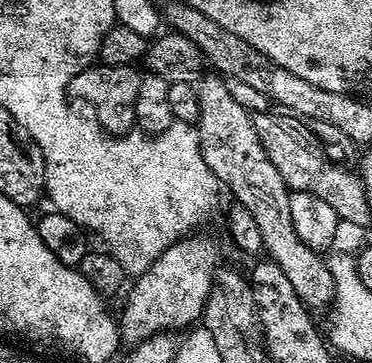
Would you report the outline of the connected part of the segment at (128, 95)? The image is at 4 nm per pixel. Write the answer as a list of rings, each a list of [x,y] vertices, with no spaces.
[[[99,62],[89,66],[81,74],[69,78],[69,86],[65,87],[64,107],[70,111],[73,122],[96,125],[106,137],[126,136],[132,131],[135,128],[137,86],[141,79],[141,72],[135,68],[137,67],[130,63]]]

